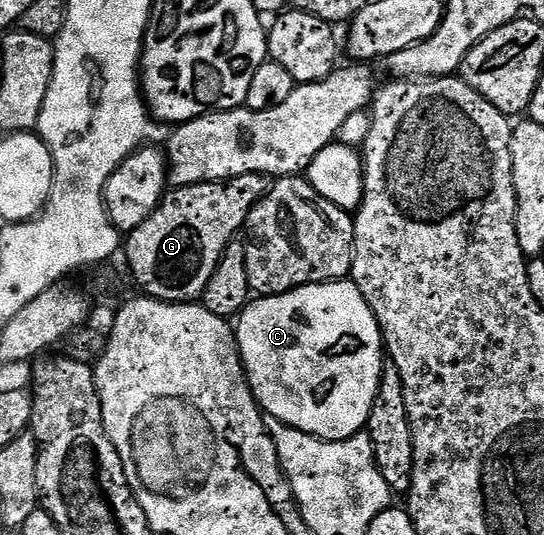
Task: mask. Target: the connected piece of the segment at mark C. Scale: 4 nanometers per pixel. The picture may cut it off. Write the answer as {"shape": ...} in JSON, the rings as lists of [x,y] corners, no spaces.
{"shape":[[[350,280],[318,282],[312,286],[298,286],[295,290],[290,290],[284,294],[256,297],[243,309],[243,313],[238,315],[237,337],[239,340],[239,355],[243,358],[247,382],[250,384],[253,396],[264,415],[281,420],[286,426],[292,426],[326,442],[344,442],[345,439],[353,437],[354,434],[360,433],[366,427],[374,401],[377,400],[379,385],[382,384],[385,347],[383,345],[383,333],[379,331],[377,320],[369,308],[365,296],[361,296],[361,292],[354,282]]]}

